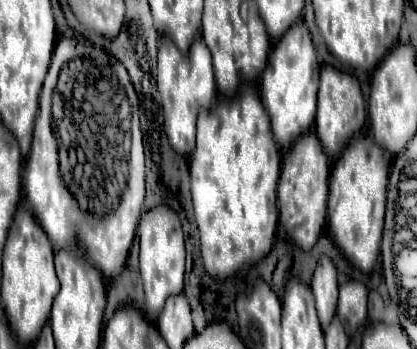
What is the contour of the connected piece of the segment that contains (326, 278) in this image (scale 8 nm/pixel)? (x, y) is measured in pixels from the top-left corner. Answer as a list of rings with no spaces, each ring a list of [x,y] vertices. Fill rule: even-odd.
[[[321,256],[319,264],[315,268],[315,274],[313,274],[311,288],[315,292],[321,326],[327,328],[327,324],[335,312],[335,306],[337,306],[337,266],[333,264],[333,260],[329,256]]]

